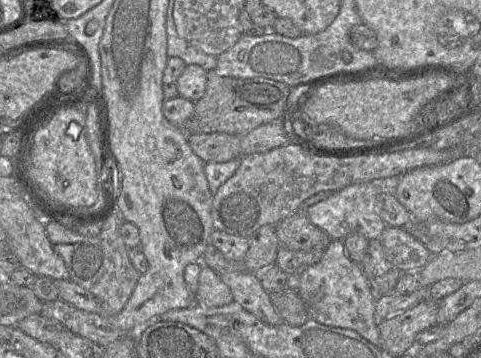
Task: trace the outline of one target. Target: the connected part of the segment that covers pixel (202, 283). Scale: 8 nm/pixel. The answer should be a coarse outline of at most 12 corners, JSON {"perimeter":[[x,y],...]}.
{"perimeter":[[204,265],[194,296],[205,307],[233,301],[219,274]]}

